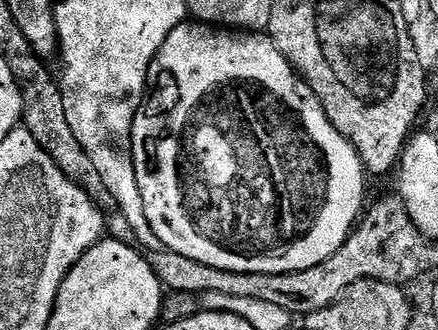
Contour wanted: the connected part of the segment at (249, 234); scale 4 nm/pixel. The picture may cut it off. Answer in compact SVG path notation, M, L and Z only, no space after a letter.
M184 22L180 26L176 26L168 34L164 46L160 46L156 58L150 64L150 73L146 79L146 95L142 103L138 105L138 109L134 115L134 125L130 131L129 151L134 157L136 182L140 186L140 212L141 215L146 215L146 220L150 223L150 228L154 231L155 238L162 243L159 245L161 245L163 249L175 252L176 254L184 254L184 258L192 258L196 262L204 262L204 266L216 266L220 270L255 272L256 274L284 274L285 272L308 270L312 266L316 266L320 262L332 258L332 254L336 254L336 250L340 250L340 246L350 237L350 233L354 231L364 212L362 199L366 196L368 173L366 168L362 165L362 160L358 156L357 150L346 141L344 134L340 134L340 130L336 130L336 126L332 126L332 122L328 122L328 114L324 114L324 106L320 106L320 102L316 98L314 91L311 90L305 80L294 71L294 67L286 61L284 54L280 54L278 47L274 45L273 40L266 34L248 32L245 30L223 30L221 27L211 26L201 22Z

